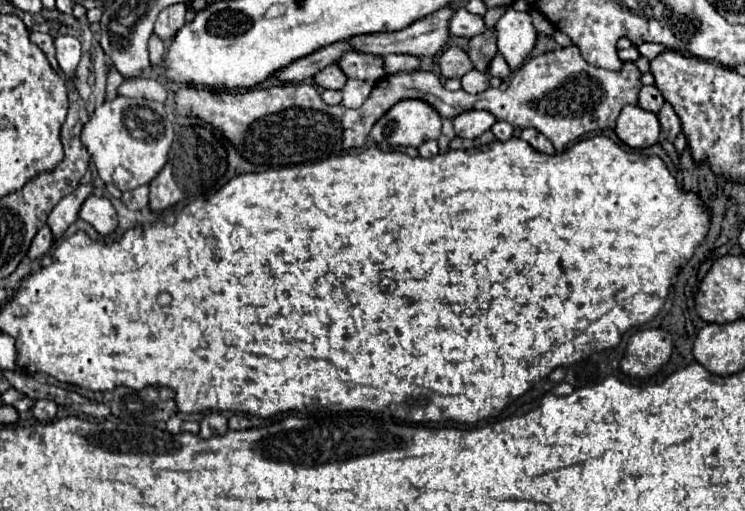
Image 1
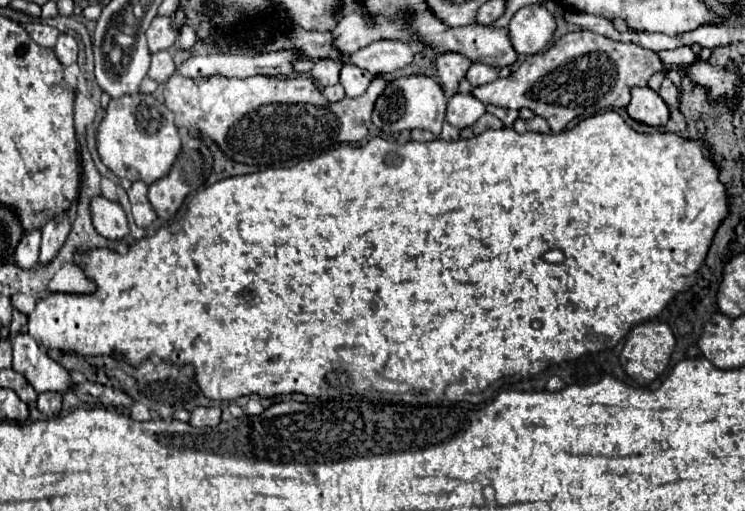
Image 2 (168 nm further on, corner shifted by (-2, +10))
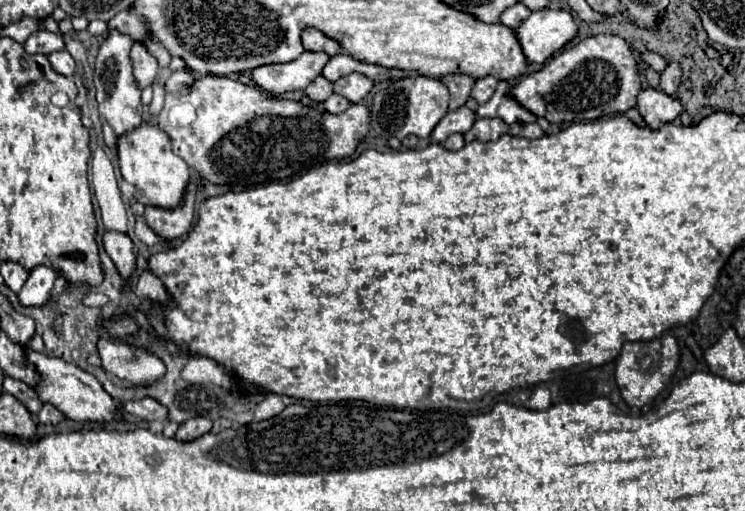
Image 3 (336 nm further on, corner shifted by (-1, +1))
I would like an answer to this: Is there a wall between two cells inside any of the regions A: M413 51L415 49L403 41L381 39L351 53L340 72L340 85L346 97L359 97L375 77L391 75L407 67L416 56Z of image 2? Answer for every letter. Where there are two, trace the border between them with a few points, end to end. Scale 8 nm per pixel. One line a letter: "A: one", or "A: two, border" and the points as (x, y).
A: two, border (345, 63), (365, 68), (374, 77)

